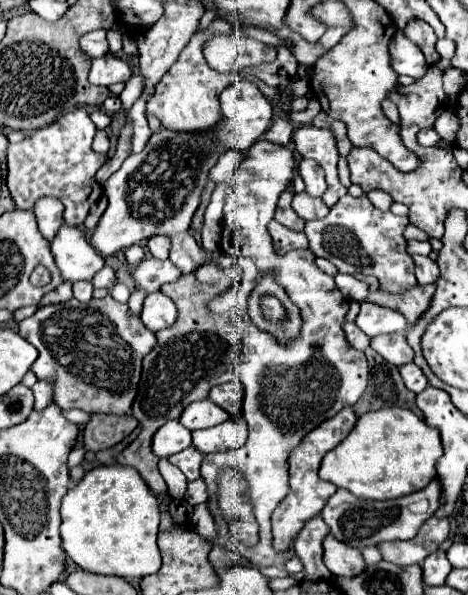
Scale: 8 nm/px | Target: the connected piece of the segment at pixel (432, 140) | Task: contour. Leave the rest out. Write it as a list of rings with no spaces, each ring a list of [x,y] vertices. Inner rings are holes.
[[[429,127],[429,129],[421,129],[421,131],[417,133],[417,141],[419,141],[423,147],[435,147],[435,145],[441,141],[441,137],[439,137],[439,133],[437,133],[433,127]]]

